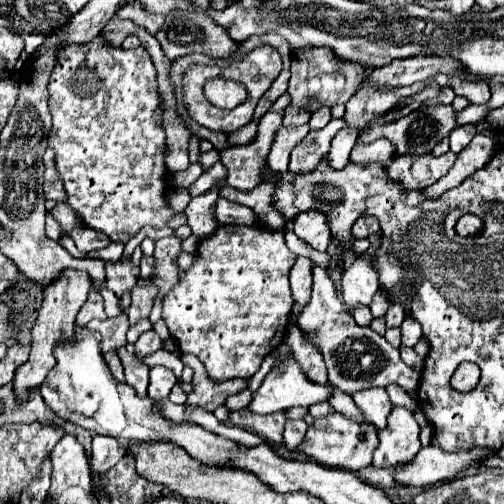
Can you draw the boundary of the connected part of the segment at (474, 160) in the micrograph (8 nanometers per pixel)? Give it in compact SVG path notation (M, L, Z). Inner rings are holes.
M476 135L468 147L464 147L458 153L458 161L452 165L450 173L446 177L442 177L438 183L430 185L426 189L428 197L438 197L444 191L452 189L454 185L460 185L466 177L470 177L474 171L482 169L482 165L486 165L490 161L494 153L494 139L486 137L486 135Z

